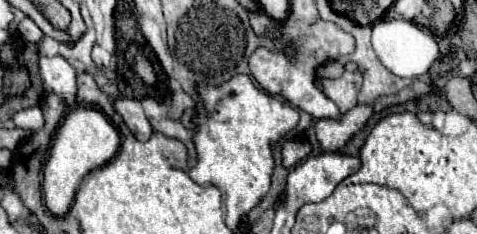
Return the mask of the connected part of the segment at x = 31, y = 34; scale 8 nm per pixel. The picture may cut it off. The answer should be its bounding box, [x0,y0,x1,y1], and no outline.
[18,18,44,42]

